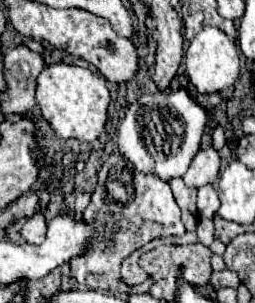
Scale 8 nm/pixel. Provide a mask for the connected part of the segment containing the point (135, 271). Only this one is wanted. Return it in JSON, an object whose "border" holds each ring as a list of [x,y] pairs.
{"border":[[[137,250],[135,254],[131,254],[123,266],[121,266],[121,274],[123,274],[123,282],[127,286],[137,286],[141,282],[145,282],[147,278],[147,272],[139,266],[139,256],[141,256],[141,250]]]}

